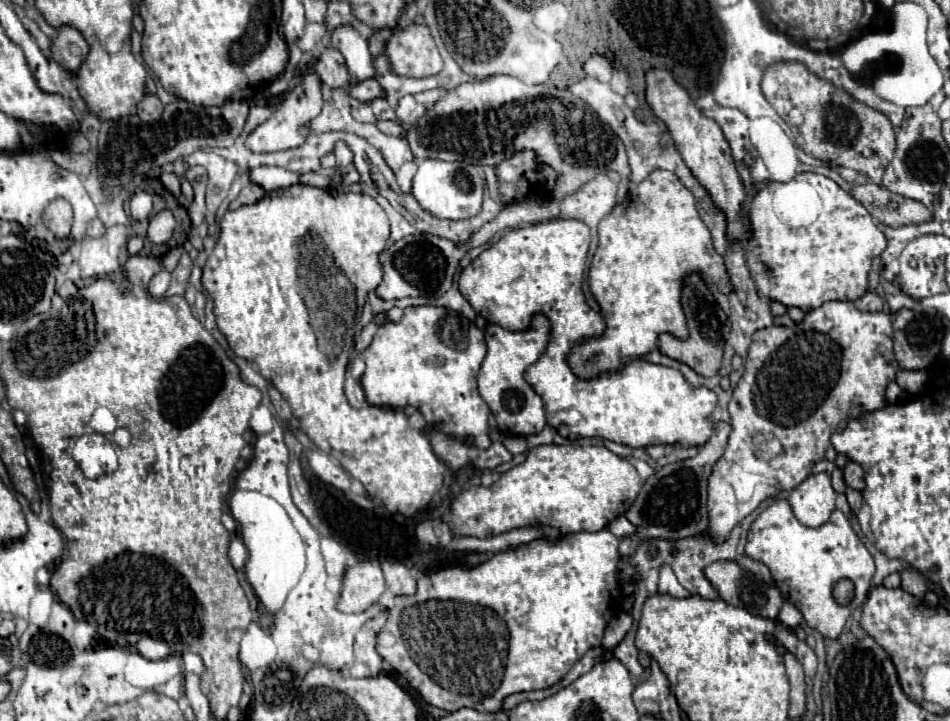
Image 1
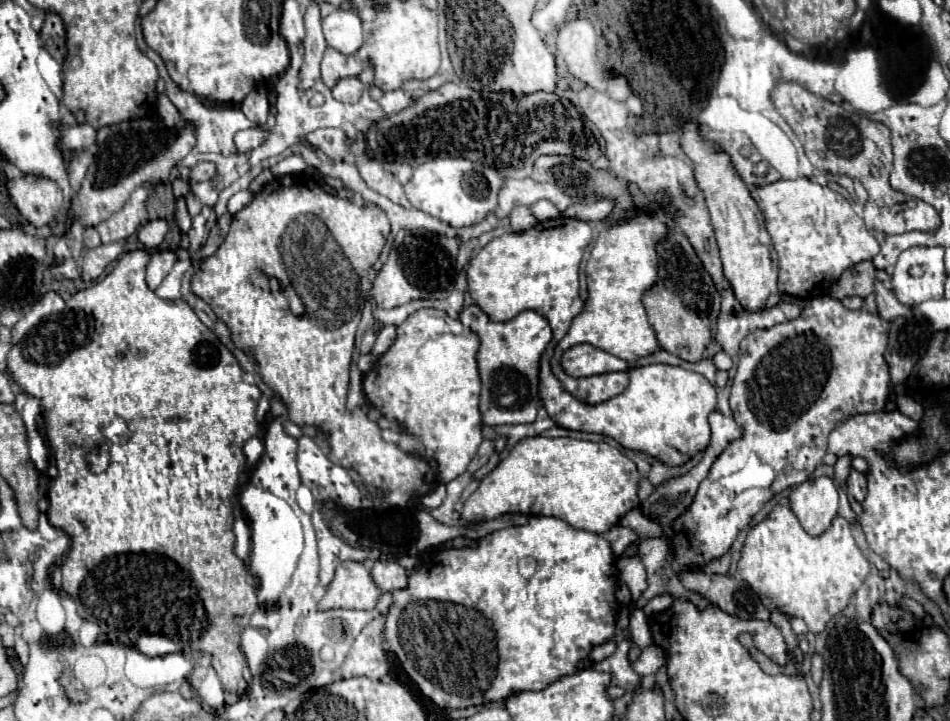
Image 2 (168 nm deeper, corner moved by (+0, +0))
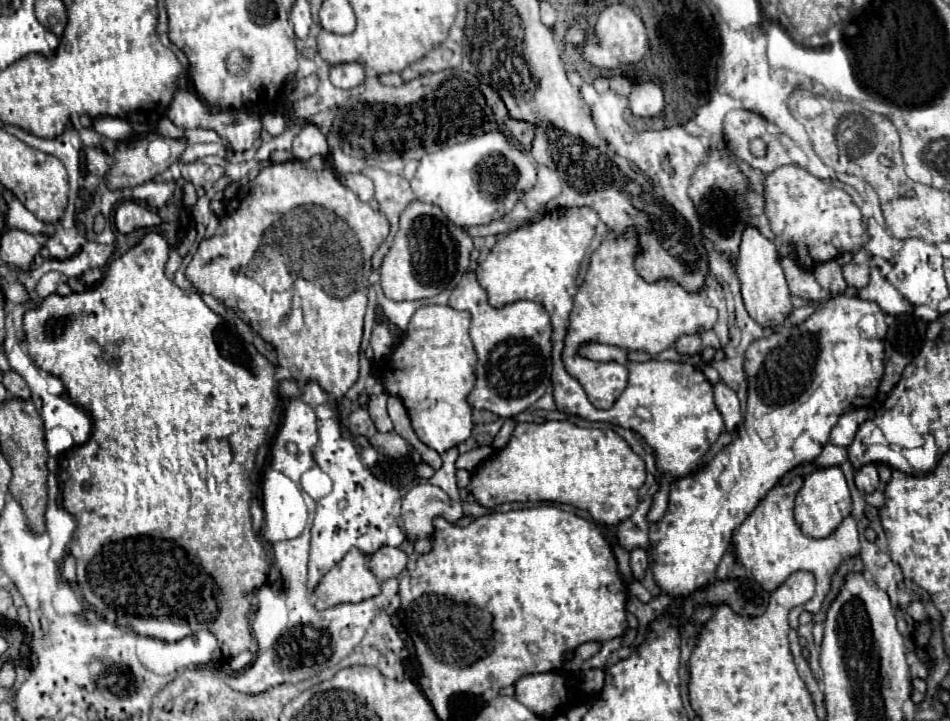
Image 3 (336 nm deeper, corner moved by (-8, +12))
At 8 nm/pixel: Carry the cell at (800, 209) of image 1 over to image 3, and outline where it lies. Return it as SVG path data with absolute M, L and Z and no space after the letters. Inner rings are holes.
M799 165L775 169L765 177L763 187L765 213L775 233L775 241L791 245L797 263L807 271L813 271L819 263L833 261L843 253L853 253L871 239L861 209L853 203L851 195L829 181L817 179Z

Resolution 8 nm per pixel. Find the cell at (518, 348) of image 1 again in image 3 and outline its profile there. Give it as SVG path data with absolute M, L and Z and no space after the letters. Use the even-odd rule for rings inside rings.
M475 273L463 275L449 297L449 305L453 309L467 309L473 315L471 339L479 361L477 385L469 395L469 403L475 409L487 409L503 419L509 419L539 401L549 385L547 365L551 355L551 317L545 307L535 301L517 301L503 309L495 309L487 303L485 289L477 283Z

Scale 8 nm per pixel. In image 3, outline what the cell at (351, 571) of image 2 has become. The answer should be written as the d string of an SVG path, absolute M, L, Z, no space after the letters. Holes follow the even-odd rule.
M351 549L317 585L315 607L327 609L337 603L357 603L379 595L379 579L371 573L367 557Z

